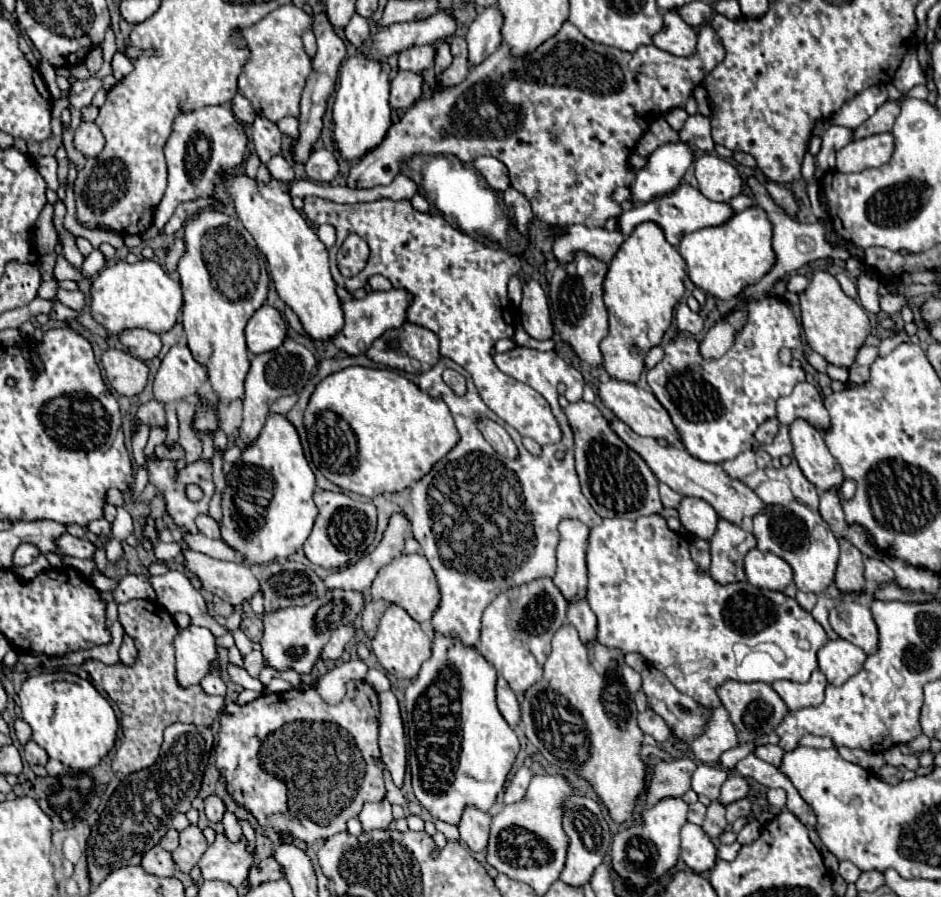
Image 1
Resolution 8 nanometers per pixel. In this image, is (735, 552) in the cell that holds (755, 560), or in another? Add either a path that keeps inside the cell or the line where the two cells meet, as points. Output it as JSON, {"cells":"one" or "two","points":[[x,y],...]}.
{"cells":"two","points":[[746,580],[743,562],[746,558],[746,555],[752,549],[754,549],[754,547],[756,547]]}

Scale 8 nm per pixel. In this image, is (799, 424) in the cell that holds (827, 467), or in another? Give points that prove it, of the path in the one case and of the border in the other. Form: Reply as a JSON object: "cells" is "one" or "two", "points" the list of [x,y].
{"cells":"one","points":[[816,466],[809,447]]}

